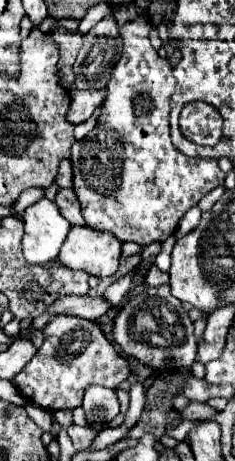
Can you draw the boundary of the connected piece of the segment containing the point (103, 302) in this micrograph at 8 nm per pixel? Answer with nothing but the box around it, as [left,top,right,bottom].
[32,296,112,330]

